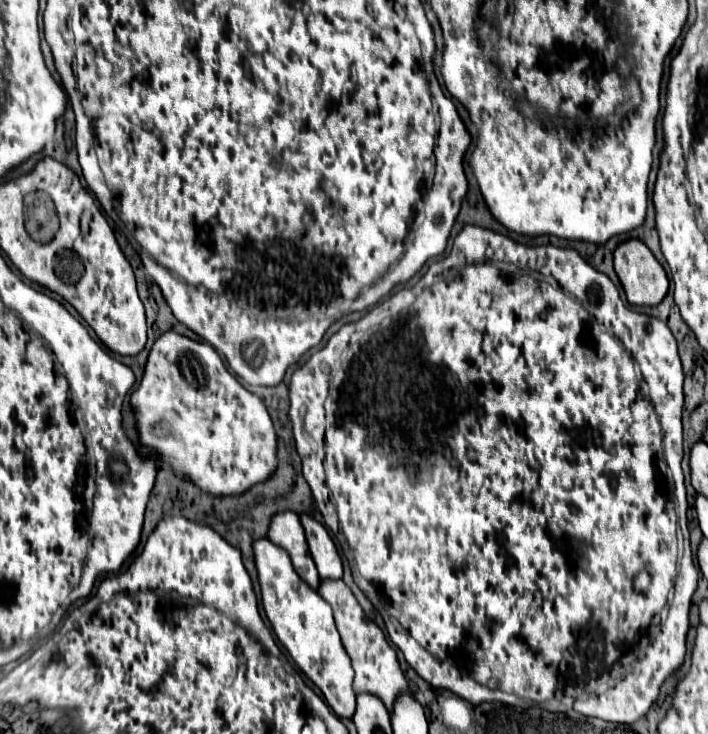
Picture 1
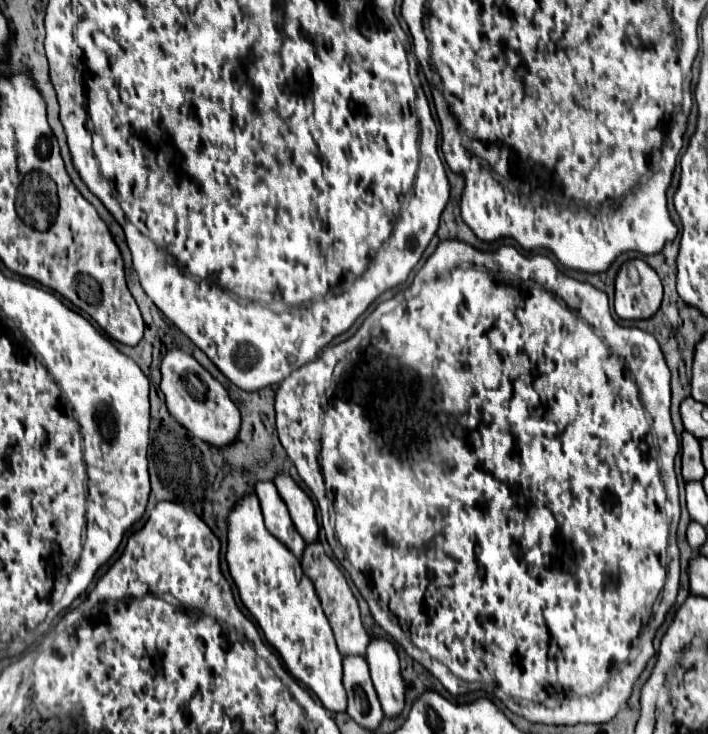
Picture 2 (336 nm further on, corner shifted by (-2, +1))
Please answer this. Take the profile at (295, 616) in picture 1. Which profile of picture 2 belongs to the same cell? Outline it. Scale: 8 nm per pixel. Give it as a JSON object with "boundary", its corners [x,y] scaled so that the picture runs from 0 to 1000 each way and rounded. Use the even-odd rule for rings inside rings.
{"boundary":[[[360,673],[346,676],[326,695],[321,736],[323,779],[338,801],[343,823],[366,847],[377,875],[397,891],[404,911],[439,937],[462,967],[487,970],[490,943],[484,937],[484,894],[476,886],[465,845],[422,763],[403,741],[377,725]]]}

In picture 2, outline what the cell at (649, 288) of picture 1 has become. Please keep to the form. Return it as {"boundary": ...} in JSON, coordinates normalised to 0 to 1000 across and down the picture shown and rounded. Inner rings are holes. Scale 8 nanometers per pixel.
{"boundary":[[[891,354],[888,362],[880,360],[874,365],[874,371],[871,371],[871,379],[869,379],[869,425],[880,436],[919,433],[931,422],[931,417],[934,417],[934,409],[936,409],[936,387],[934,387],[928,371],[911,354]],[[888,362],[897,365],[900,381],[891,381]]]}

